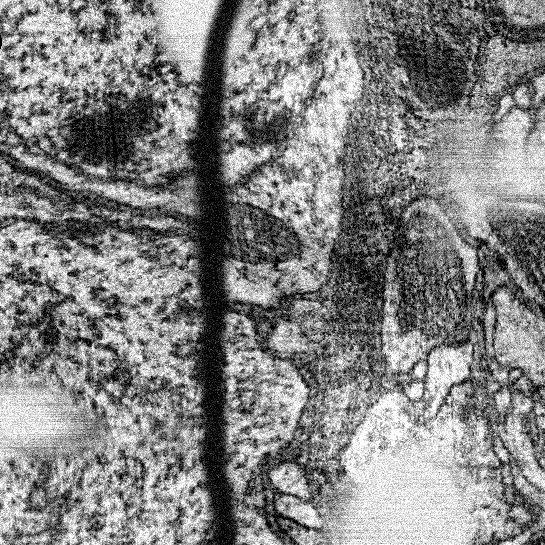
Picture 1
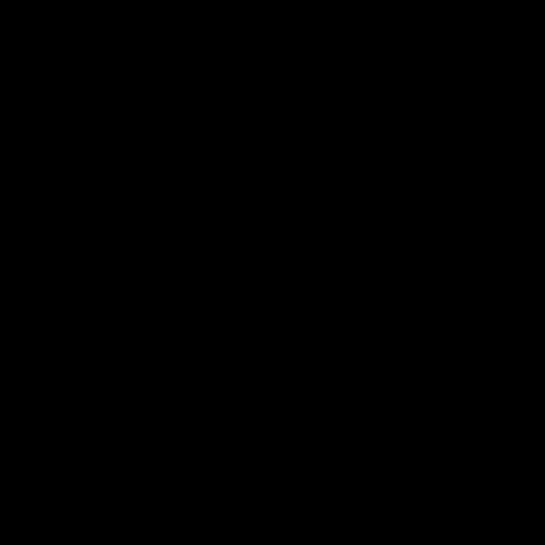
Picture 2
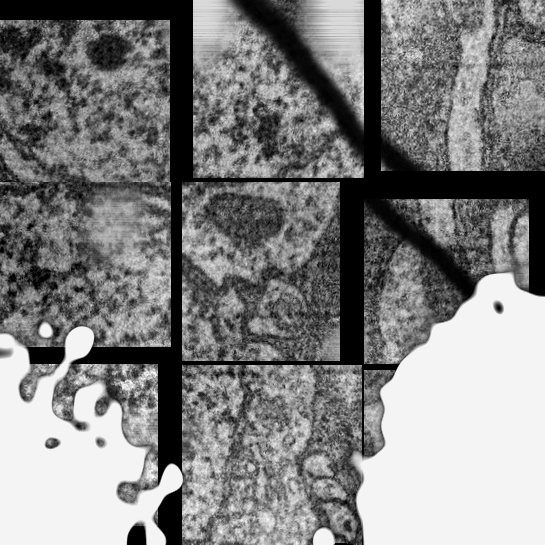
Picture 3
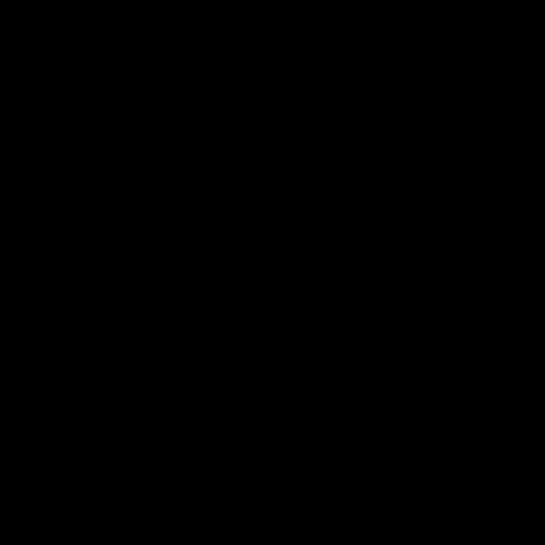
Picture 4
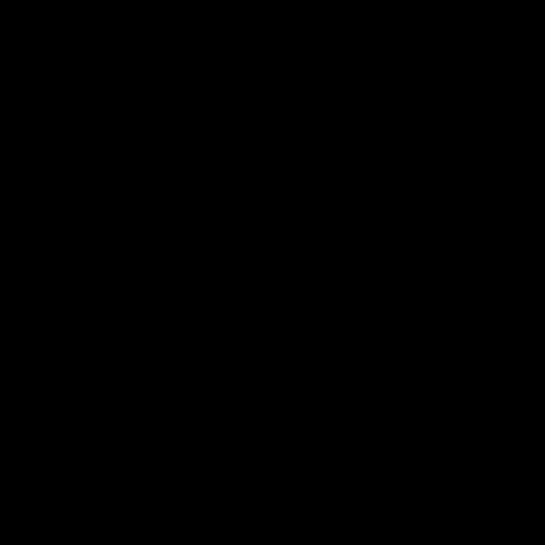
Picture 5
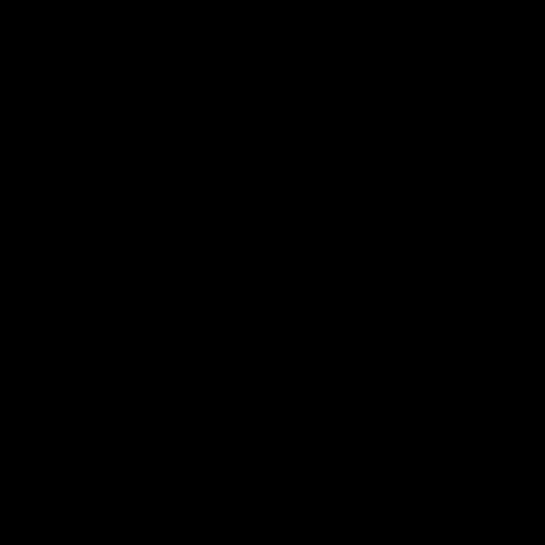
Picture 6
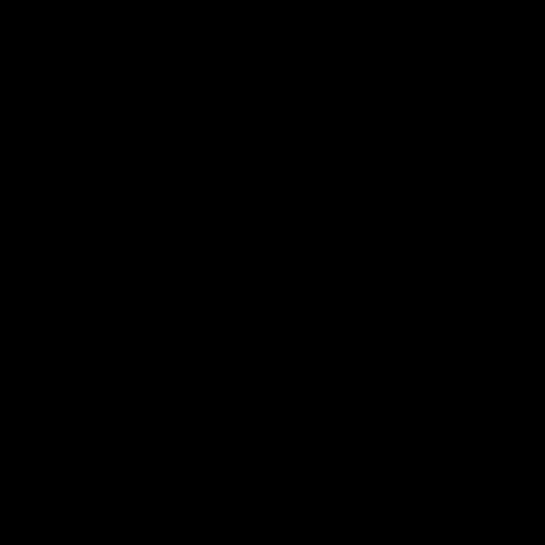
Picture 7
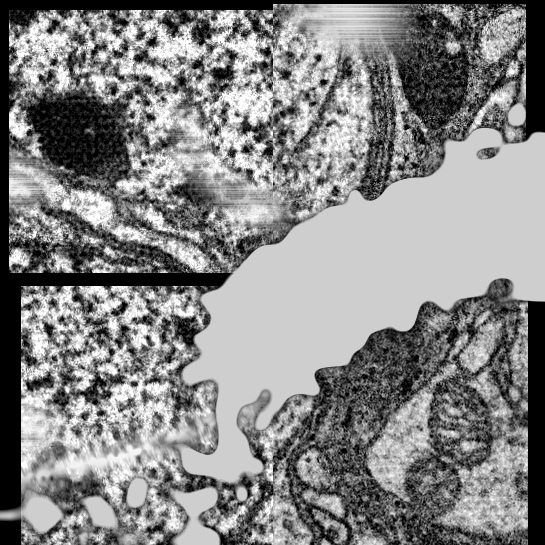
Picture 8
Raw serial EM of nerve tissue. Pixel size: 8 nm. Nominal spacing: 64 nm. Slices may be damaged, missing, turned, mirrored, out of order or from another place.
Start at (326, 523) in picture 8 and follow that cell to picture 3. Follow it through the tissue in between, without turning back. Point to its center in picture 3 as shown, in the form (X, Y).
(342, 522)

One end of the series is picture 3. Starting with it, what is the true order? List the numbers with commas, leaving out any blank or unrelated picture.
3, 1, 8

